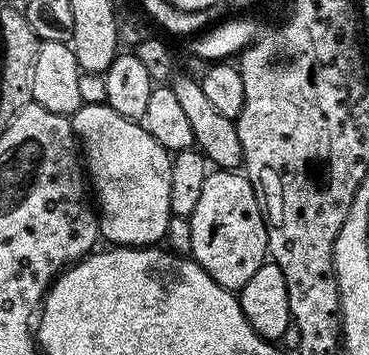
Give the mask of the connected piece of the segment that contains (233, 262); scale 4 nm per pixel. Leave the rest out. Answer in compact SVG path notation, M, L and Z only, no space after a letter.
M220 169L209 172L206 183L202 183L202 195L198 198L198 207L194 207L190 218L192 224L192 234L190 240L192 243L192 260L198 262L222 287L238 291L258 271L258 267L266 264L268 257L268 227L266 218L262 212L262 201L258 196L258 190L252 186L243 172L231 173L228 169Z

